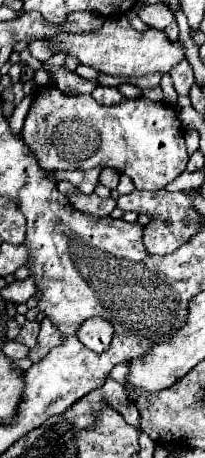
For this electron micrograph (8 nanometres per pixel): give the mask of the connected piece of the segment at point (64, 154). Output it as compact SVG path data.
M56 84L42 86L34 92L30 112L26 116L22 138L30 152L36 156L40 168L44 170L90 170L90 168L114 168L120 174L132 178L138 190L162 190L174 178L178 178L186 164L188 152L182 132L182 122L172 106L162 102L152 102L148 98L125 98L116 106L100 106L91 94L68 95Z

